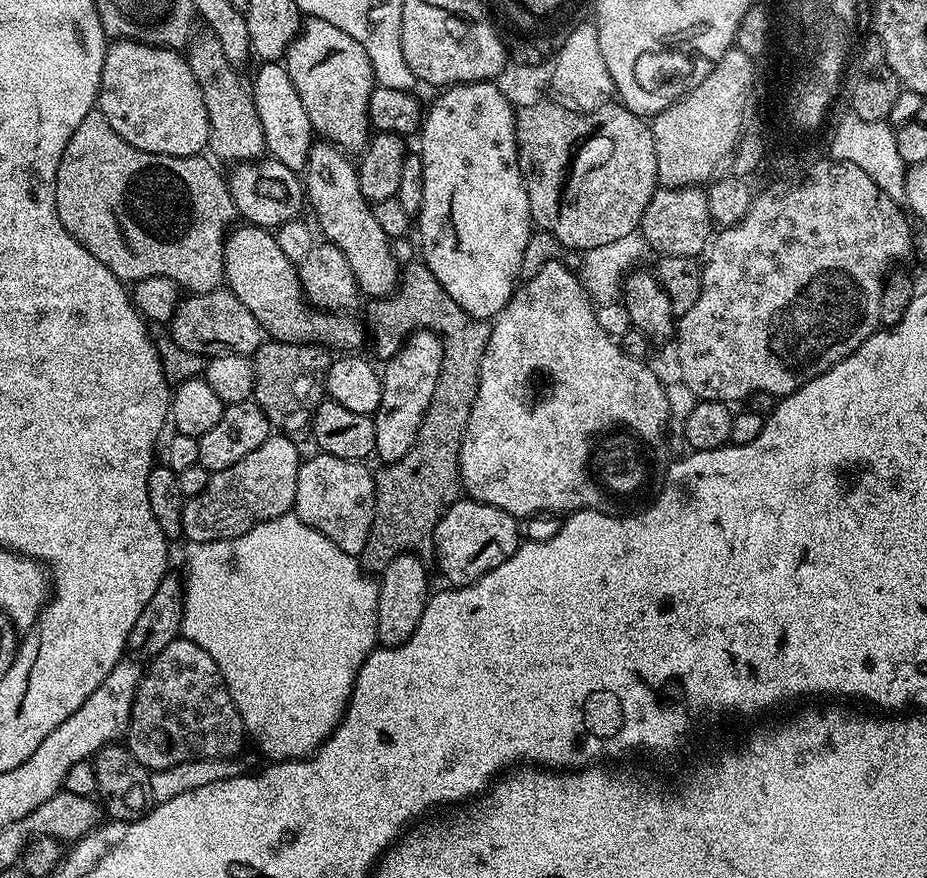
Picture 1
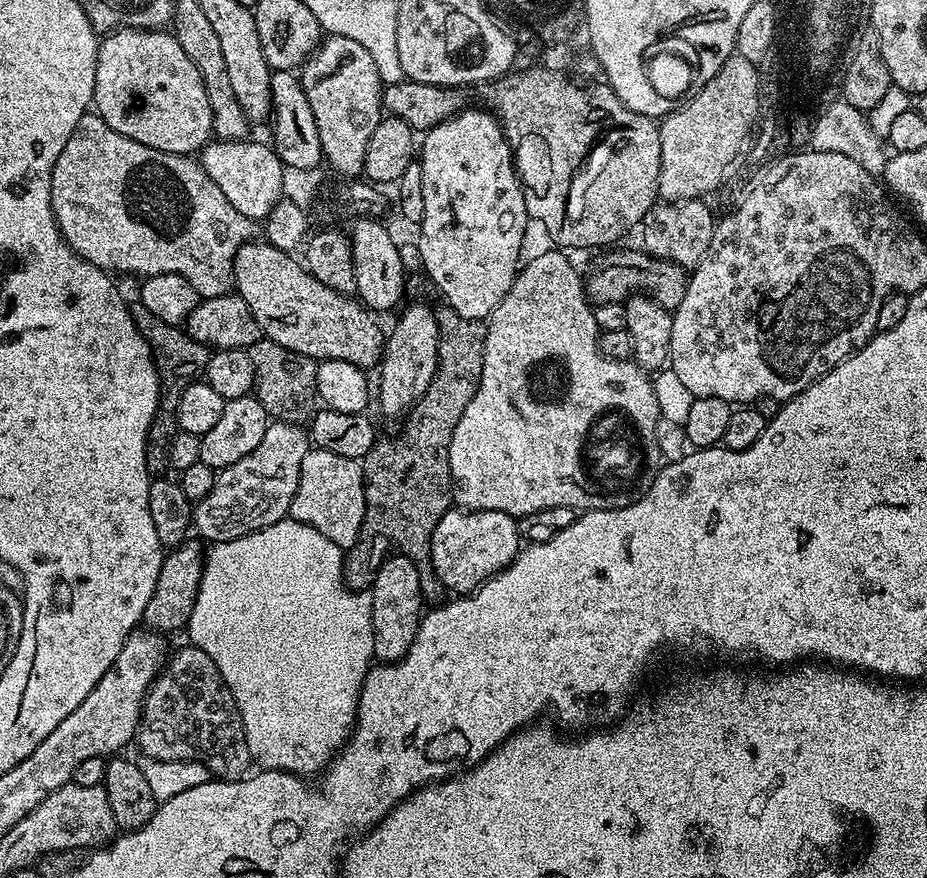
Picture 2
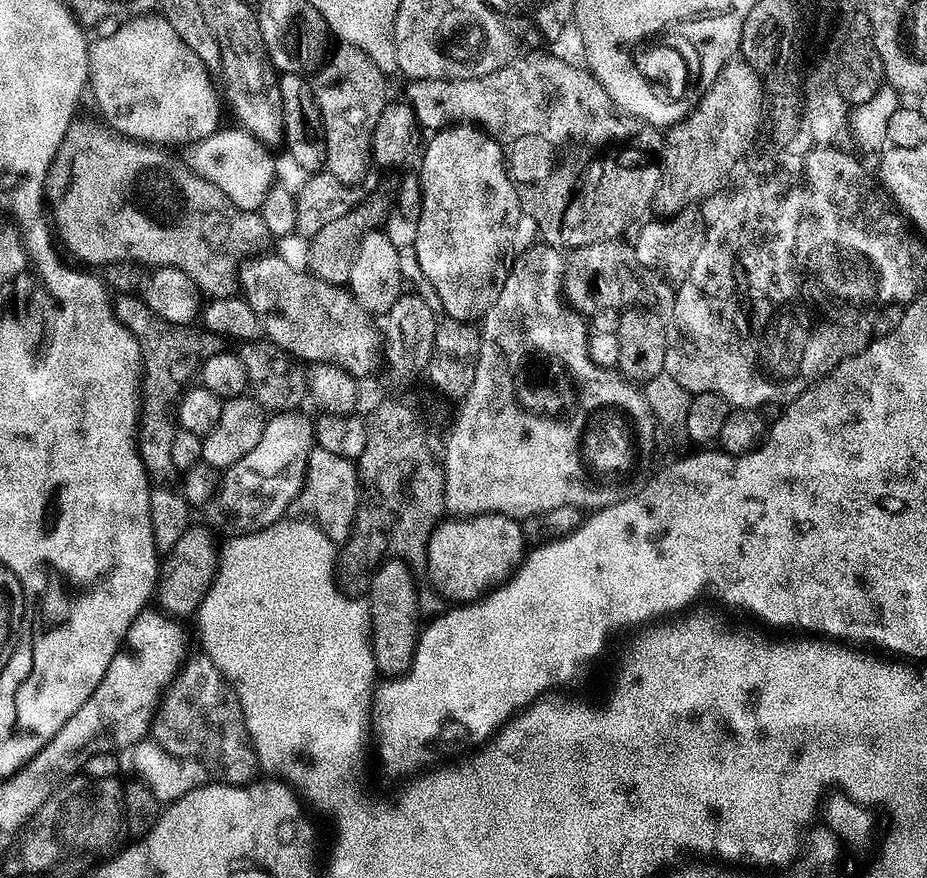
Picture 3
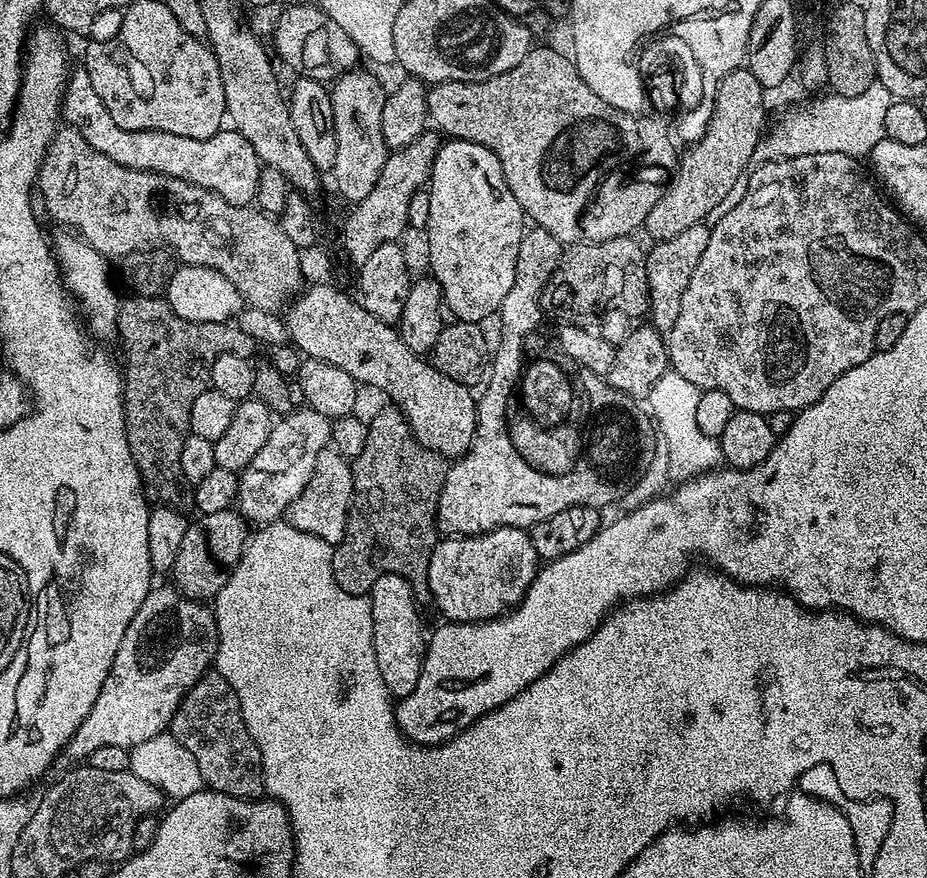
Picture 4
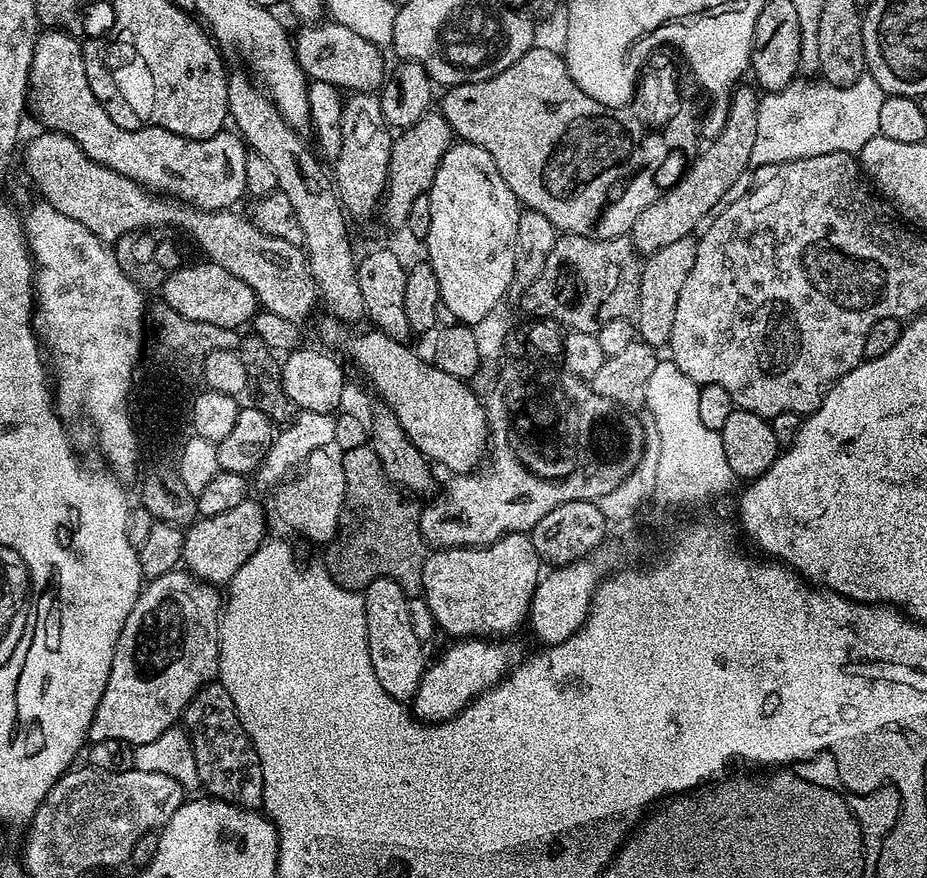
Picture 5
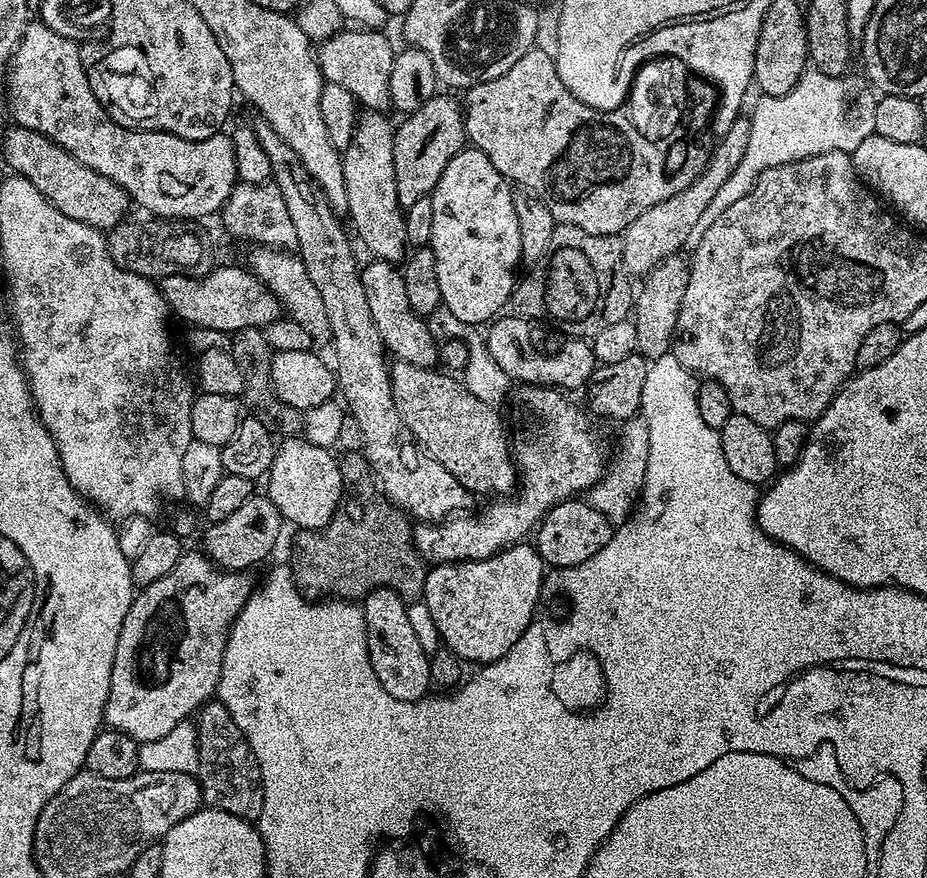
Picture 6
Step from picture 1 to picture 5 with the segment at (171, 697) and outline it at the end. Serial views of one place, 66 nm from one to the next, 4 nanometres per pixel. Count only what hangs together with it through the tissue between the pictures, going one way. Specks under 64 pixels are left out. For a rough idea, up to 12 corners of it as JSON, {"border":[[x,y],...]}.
{"border":[[220,683],[182,724],[213,800],[263,809],[262,762]]}

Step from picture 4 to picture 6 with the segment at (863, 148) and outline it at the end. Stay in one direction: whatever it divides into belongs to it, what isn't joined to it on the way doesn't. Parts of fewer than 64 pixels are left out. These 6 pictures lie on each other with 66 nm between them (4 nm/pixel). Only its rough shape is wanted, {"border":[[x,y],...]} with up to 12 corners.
{"border":[[811,66],[747,117],[746,154],[694,222],[688,244],[774,166],[852,153],[843,79]]}

